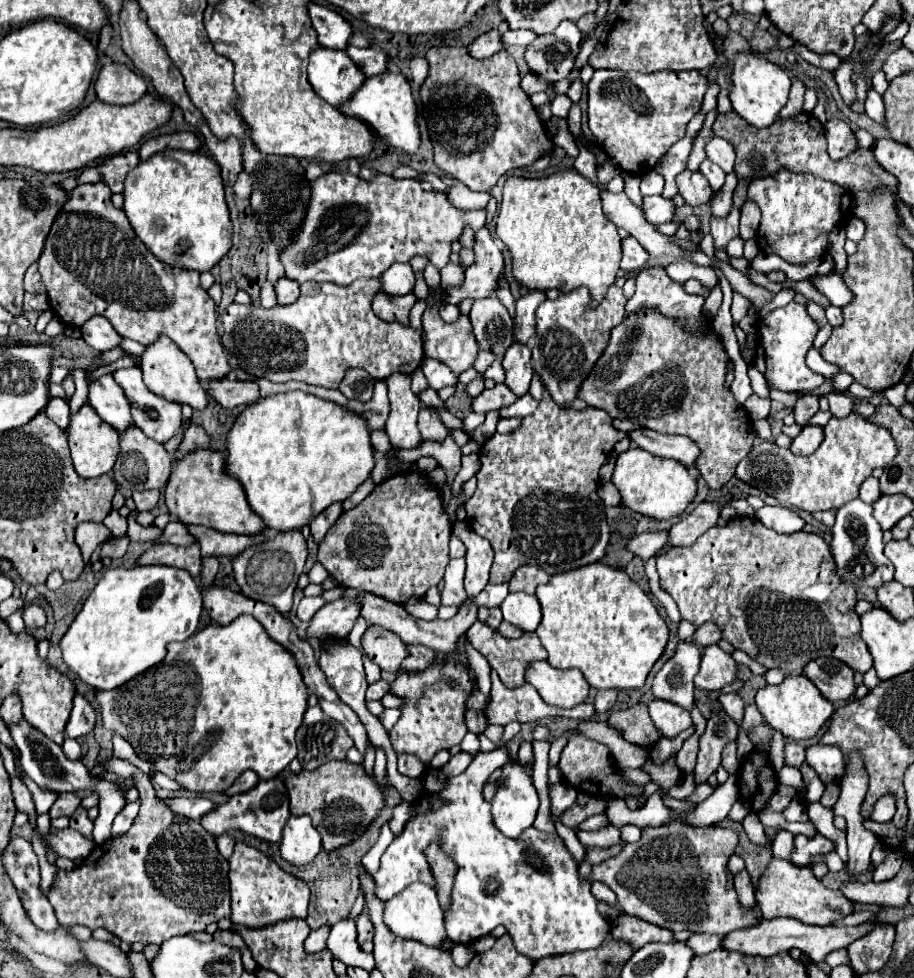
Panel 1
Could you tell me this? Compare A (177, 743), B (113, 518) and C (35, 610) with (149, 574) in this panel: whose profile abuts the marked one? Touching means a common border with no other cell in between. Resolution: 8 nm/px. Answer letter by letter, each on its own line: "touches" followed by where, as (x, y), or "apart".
A: touches (151, 666)
B: apart
C: apart

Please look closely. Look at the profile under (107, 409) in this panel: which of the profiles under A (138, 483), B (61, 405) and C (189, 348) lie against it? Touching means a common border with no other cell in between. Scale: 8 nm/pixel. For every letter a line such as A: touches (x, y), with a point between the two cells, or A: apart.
A: touches (126, 428)
B: apart
C: apart

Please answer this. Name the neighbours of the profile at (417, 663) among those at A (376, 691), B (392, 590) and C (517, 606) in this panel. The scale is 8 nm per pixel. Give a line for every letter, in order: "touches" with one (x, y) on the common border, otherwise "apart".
A: apart
B: apart
C: apart

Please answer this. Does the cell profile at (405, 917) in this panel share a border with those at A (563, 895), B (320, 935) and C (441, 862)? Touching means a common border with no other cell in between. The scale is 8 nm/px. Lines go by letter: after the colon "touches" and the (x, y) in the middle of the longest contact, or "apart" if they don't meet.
A: touches (408, 885)
B: apart
C: touches (438, 900)

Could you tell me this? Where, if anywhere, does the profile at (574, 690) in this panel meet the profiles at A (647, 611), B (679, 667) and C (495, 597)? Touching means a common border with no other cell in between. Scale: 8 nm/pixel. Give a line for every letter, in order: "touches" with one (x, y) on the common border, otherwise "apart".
A: touches (570, 668)
B: apart
C: apart

